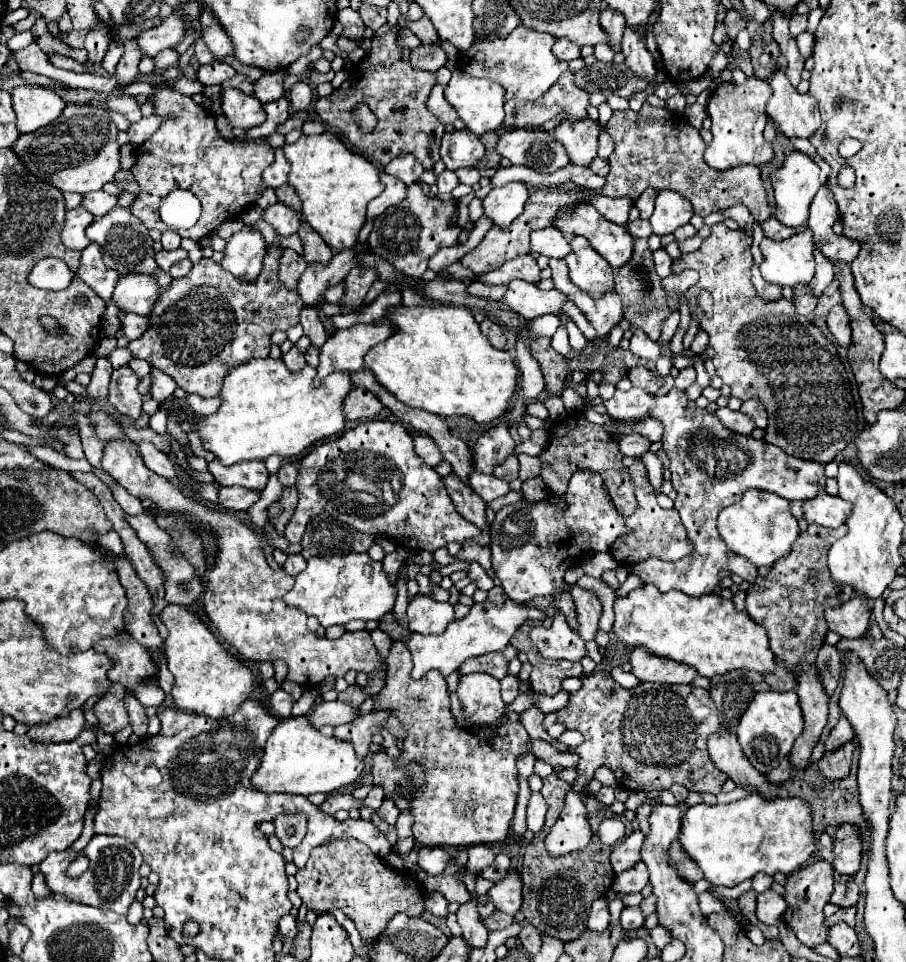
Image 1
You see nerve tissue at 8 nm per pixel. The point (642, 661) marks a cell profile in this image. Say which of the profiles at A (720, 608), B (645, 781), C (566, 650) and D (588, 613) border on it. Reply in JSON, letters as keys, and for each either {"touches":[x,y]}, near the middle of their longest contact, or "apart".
{"A":{"touches":[667,657]},"B":{"touches":[665,682]},"C":"apart","D":"apart"}

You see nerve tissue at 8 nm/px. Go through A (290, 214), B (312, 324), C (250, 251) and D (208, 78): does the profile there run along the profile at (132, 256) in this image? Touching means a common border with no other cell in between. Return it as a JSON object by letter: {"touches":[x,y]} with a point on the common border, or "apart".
{"A":"apart","B":"apart","C":"apart","D":"apart"}

